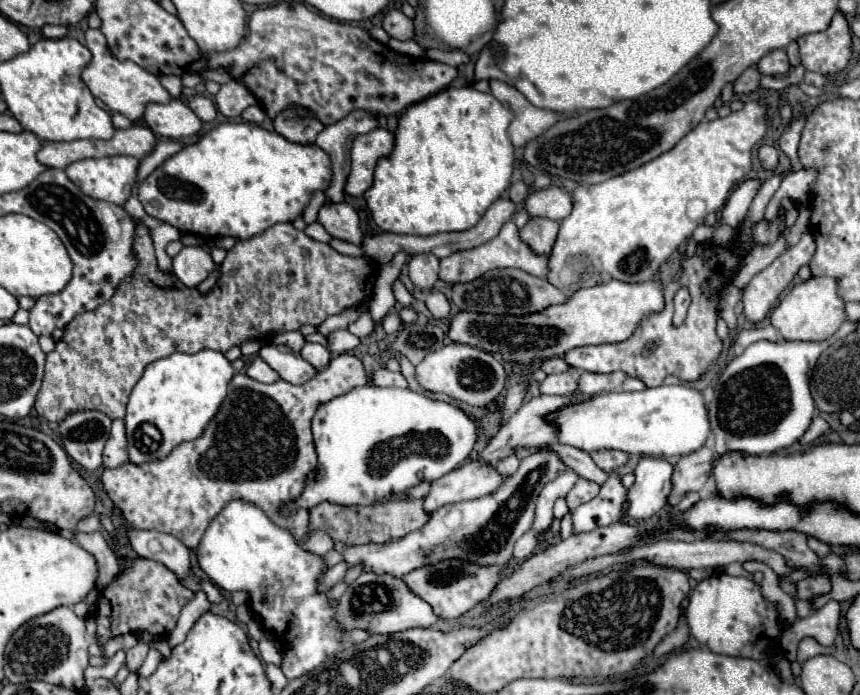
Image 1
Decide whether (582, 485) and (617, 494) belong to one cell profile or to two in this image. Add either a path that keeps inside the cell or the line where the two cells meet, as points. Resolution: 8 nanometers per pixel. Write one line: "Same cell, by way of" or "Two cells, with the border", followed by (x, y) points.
Two cells, with the border (571, 511), (578, 508), (580, 504), (595, 498), (600, 491), (600, 485)

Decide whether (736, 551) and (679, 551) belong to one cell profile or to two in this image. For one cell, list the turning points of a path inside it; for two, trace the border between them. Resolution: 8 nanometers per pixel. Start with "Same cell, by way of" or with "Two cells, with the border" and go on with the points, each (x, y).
Same cell, by way of (728, 549)

